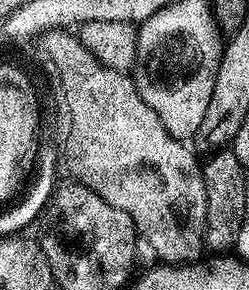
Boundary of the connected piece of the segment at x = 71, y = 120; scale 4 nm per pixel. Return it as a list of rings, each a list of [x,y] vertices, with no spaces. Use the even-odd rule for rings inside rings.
[[[69,30],[44,31],[39,42],[61,79],[59,88],[67,109],[63,164],[69,167],[70,177],[95,190],[103,202],[123,210],[139,235],[155,246],[158,261],[200,261],[201,252],[206,251],[207,194],[198,153],[186,141],[167,134],[159,114],[143,102],[132,75],[103,66],[83,46],[80,35]]]

